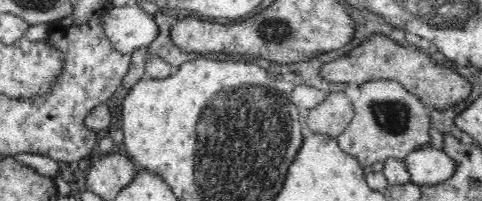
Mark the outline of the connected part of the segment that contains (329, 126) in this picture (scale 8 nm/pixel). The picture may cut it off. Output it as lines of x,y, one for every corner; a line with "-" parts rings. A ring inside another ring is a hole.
344,91
330,92
316,107
310,108
306,125
311,131
336,138
350,123
353,105

